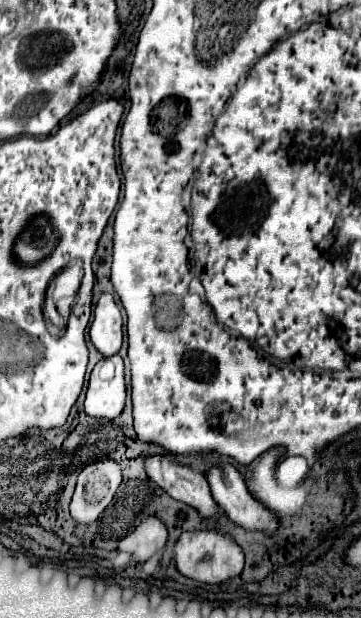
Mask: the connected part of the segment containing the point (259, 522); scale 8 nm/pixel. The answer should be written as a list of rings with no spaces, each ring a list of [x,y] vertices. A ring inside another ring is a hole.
[[[226,462],[222,468],[206,470],[206,480],[210,484],[212,498],[232,522],[248,530],[262,530],[266,534],[276,530],[276,516],[254,500],[234,464]]]

